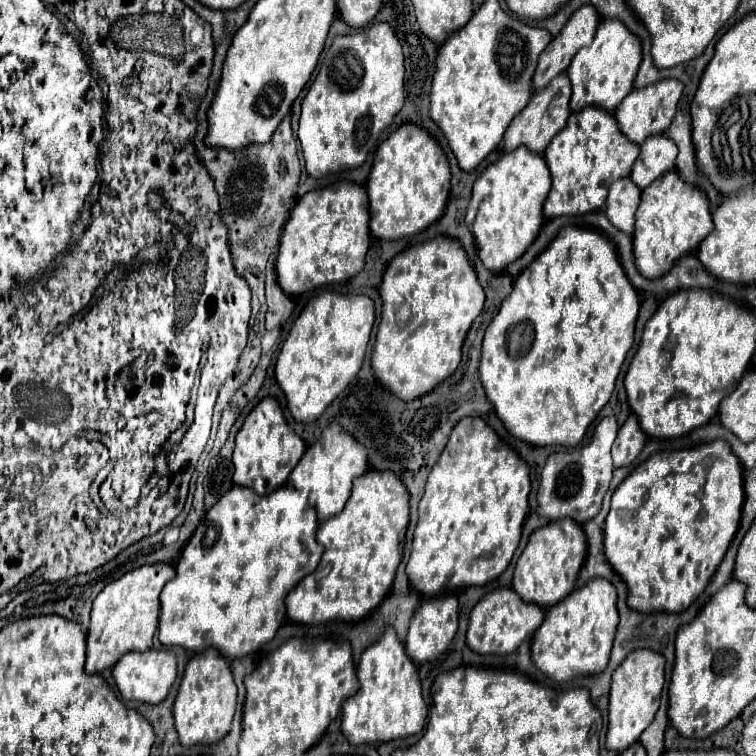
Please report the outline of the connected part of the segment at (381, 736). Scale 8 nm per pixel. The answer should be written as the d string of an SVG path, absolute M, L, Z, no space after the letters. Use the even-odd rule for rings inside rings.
M389 627L385 635L367 647L357 667L359 691L343 705L341 731L351 745L387 743L419 733L425 725L427 707L421 695L421 681L415 663L405 655L405 647Z

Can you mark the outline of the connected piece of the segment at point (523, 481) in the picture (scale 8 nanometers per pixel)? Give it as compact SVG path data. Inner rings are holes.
M465 417L453 429L453 435L435 463L425 495L419 503L419 521L415 527L407 577L411 587L425 595L449 595L463 587L479 587L497 579L511 563L521 539L521 527L529 513L527 495L531 491L527 463L479 417Z

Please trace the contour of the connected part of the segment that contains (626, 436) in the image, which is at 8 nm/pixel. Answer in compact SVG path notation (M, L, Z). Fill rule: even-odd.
M629 415L627 421L623 423L623 427L619 429L619 435L617 435L615 445L613 445L615 467L631 465L637 459L637 455L641 453L645 441L647 441L647 435L641 431L637 417Z

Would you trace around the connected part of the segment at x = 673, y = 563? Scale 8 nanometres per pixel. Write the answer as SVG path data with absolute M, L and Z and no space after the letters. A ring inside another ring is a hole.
M723 439L705 443L697 449L689 449L689 451L671 451L671 453L657 453L651 455L647 461L643 461L641 465L637 465L621 483L619 487L613 491L611 497L611 509L609 515L605 519L605 559L609 561L609 565L615 569L615 573L621 575L621 579L627 585L627 603L631 609L637 611L645 611L645 613L681 613L685 611L707 587L709 579L713 577L713 573L717 571L719 563L723 561L723 555L739 527L739 517L741 517L741 507L743 507L743 499L745 499L745 489L743 489L743 471L741 471L741 463L739 459L733 455L729 443L725 443Z

